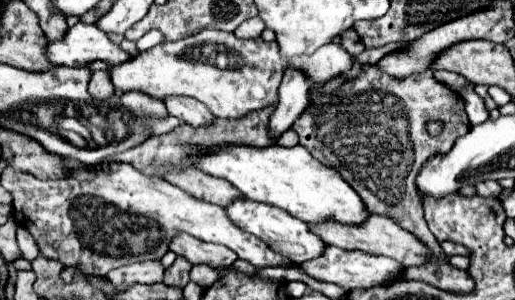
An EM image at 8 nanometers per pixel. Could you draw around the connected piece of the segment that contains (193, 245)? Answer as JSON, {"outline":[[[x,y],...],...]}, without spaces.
{"outline":[[[178,234],[172,244],[170,250],[176,256],[186,258],[190,264],[208,264],[212,268],[220,268],[220,266],[230,266],[236,262],[238,256],[234,256],[234,252],[230,252],[226,246],[218,246],[218,244],[208,244],[202,242],[194,236],[188,234]]]}

